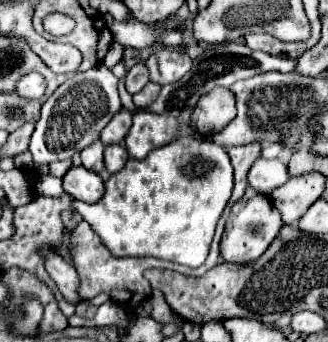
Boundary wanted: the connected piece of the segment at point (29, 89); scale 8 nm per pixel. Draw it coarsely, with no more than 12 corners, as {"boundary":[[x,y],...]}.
{"boundary":[[29,73],[17,83],[19,95],[35,99],[45,93],[39,73]]}

